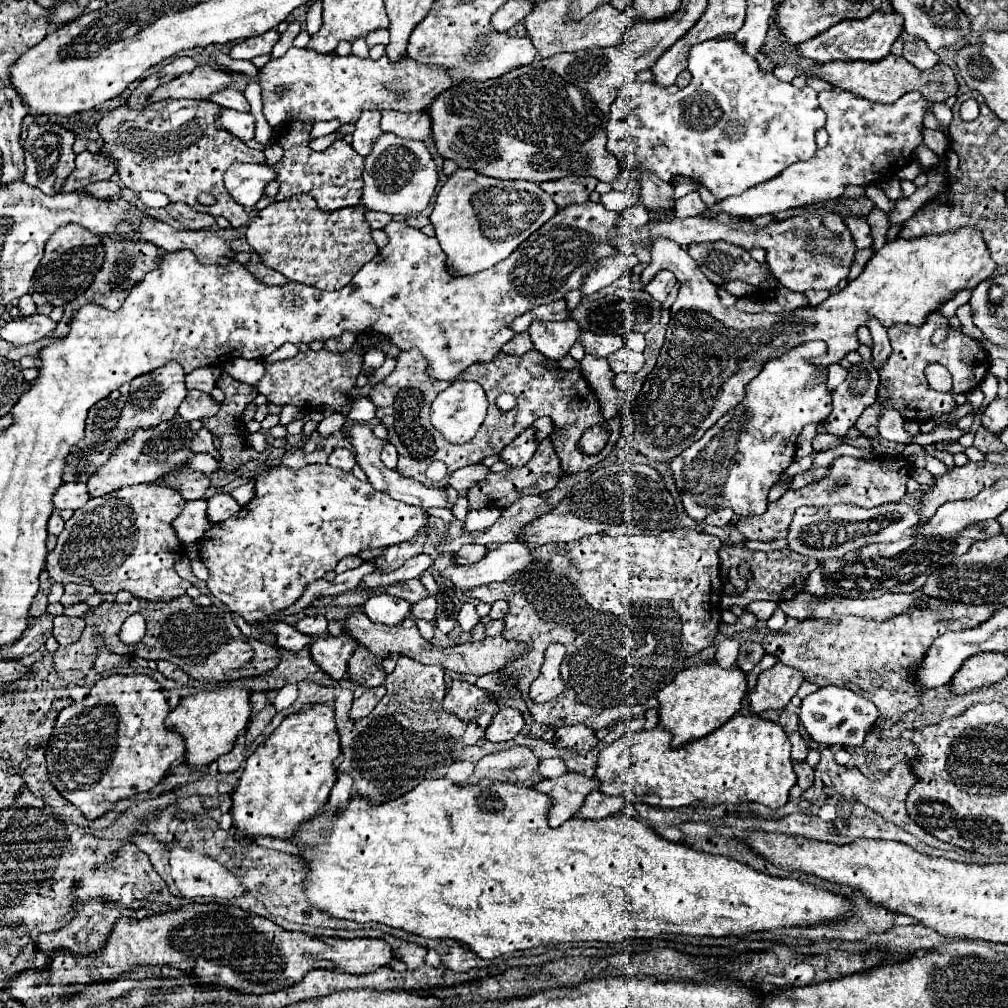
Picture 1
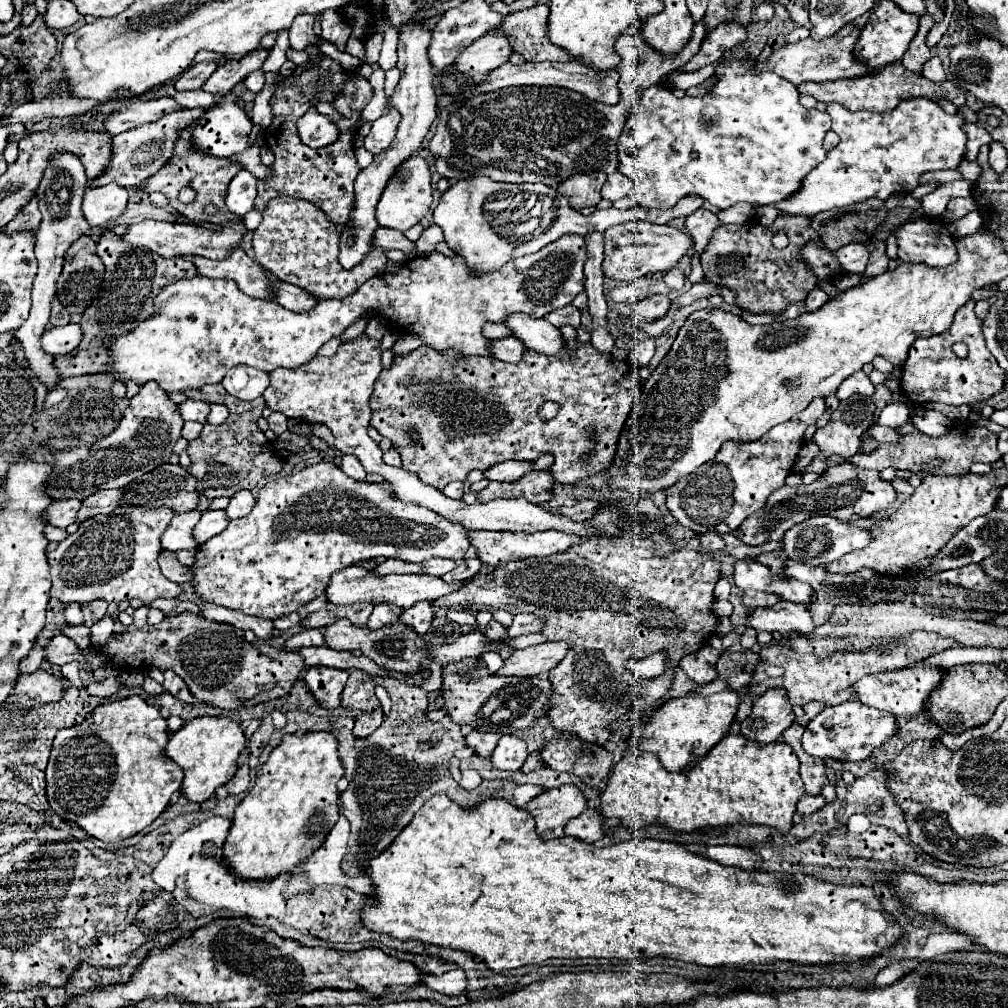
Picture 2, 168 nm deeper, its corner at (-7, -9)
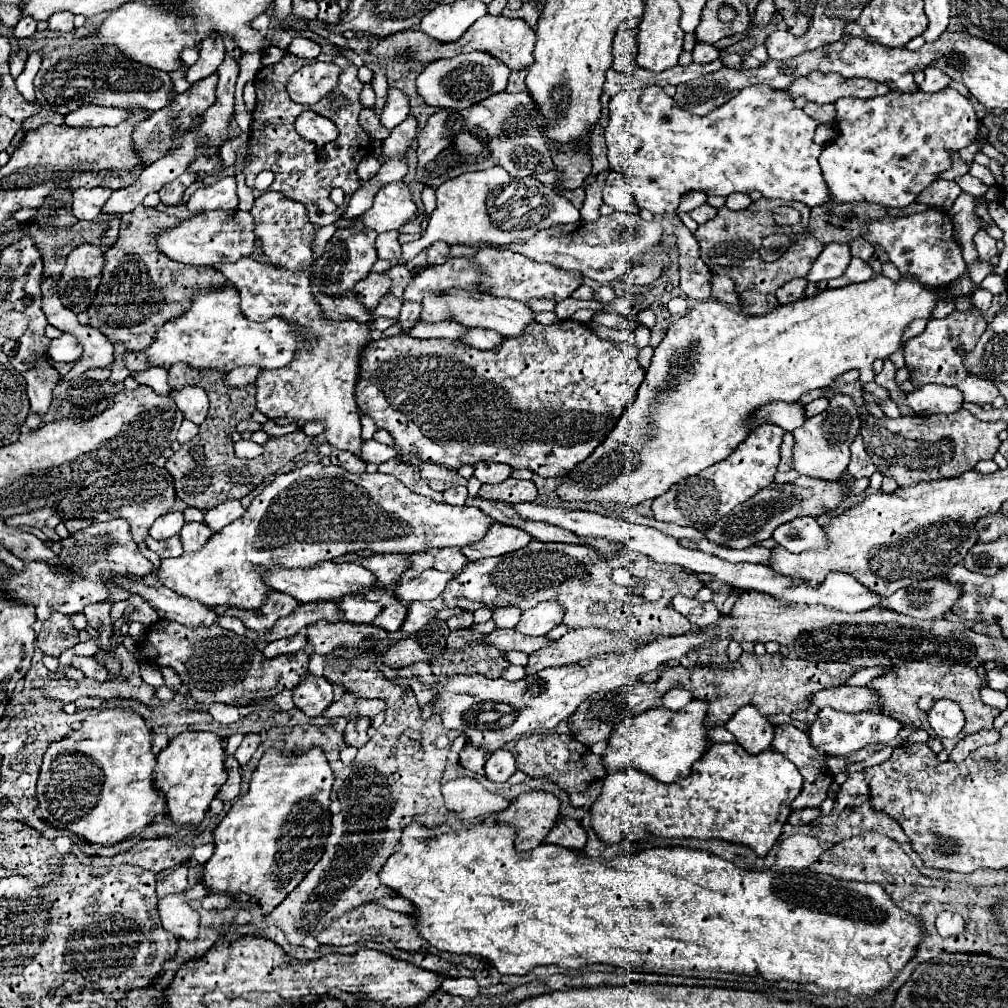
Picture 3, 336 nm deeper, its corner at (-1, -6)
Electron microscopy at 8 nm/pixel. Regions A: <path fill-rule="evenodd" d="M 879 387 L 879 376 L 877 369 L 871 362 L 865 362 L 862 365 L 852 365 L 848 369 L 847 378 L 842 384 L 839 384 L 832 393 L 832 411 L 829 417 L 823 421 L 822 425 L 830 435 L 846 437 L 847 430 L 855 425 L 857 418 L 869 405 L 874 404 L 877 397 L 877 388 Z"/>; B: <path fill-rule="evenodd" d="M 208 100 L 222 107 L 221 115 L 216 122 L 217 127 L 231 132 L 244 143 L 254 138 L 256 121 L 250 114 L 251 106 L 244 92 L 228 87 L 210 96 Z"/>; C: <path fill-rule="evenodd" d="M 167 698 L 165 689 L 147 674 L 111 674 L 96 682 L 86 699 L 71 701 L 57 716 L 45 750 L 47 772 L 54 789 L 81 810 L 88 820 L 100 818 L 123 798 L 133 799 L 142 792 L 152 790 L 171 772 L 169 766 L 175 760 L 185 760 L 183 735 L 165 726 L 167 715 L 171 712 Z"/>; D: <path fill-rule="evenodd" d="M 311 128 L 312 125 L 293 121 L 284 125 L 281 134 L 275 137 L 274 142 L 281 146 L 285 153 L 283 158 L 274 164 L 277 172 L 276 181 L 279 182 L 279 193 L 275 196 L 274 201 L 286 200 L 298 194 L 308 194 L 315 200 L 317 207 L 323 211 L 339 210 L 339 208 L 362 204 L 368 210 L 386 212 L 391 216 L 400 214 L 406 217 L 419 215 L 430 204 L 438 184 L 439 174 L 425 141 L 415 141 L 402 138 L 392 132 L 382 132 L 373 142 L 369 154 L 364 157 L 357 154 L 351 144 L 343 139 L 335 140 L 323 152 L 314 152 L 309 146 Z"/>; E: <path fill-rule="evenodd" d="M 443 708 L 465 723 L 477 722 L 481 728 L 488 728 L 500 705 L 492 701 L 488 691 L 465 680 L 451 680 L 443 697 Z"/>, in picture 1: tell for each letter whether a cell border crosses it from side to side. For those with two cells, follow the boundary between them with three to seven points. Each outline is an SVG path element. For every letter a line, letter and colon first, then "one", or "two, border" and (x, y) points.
A: one
B: two, border (222, 109), (232, 108), (249, 113)
C: one
D: two, border (364, 157), (359, 201), (361, 203)
E: one

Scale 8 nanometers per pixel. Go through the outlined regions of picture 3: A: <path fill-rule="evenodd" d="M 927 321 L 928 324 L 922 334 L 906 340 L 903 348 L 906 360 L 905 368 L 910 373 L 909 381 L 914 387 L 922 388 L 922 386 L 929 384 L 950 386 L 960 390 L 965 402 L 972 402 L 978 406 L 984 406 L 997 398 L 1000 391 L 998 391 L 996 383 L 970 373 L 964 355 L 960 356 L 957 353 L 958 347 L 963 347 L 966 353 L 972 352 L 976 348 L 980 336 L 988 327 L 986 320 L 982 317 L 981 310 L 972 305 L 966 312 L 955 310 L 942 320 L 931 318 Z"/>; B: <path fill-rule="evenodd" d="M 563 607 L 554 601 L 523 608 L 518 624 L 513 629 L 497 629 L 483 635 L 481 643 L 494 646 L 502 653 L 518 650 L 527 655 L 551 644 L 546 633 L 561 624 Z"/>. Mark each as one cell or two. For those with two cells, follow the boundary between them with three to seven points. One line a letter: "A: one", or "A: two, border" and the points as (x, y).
A: one
B: two, border (513, 629), (526, 635), (544, 636)

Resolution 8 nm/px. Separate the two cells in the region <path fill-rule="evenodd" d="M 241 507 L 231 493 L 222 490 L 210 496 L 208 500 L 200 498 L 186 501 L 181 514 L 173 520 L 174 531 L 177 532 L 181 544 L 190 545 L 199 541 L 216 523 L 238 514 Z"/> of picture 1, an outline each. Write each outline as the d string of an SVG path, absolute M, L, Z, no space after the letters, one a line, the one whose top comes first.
M220 490L208 498L208 512L210 523L221 523L235 516L241 511L242 505L238 504L231 493Z
M200 498L186 501L181 514L172 523L181 544L186 546L199 541L205 532L216 526L216 523L210 523L206 512L208 512L208 500Z

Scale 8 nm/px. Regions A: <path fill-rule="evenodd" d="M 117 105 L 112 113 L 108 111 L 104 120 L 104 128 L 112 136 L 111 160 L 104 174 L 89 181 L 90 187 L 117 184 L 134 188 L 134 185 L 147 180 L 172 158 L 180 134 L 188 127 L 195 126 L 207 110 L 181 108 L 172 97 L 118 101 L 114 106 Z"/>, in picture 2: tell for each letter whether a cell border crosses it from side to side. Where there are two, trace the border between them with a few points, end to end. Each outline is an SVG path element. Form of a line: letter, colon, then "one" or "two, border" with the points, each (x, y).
A: two, border (180, 108), (162, 115), (157, 120), (145, 122), (112, 136)

